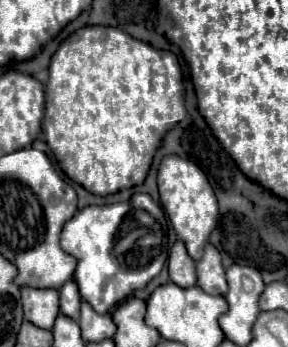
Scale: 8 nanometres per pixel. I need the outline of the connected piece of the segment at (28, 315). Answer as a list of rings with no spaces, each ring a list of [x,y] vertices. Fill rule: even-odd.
[[[23,285],[21,297],[23,297],[25,319],[35,323],[41,329],[51,329],[55,323],[55,317],[59,315],[57,289],[37,289],[37,287]]]

